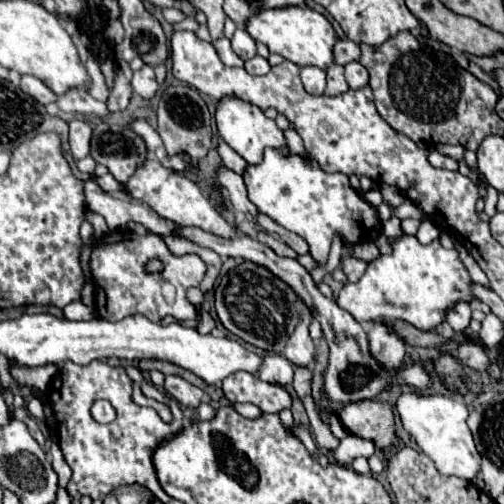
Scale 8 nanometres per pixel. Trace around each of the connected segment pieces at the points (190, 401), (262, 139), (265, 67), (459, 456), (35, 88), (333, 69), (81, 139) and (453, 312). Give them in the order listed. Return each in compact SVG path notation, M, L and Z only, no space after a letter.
M167 375L165 377L165 391L175 397L183 407L197 407L205 398L206 394L199 387L191 385L189 381L175 377L175 375Z
M225 95L225 97L217 103L215 123L217 123L219 135L221 135L247 163L257 163L257 161L261 161L265 147L281 147L281 145L285 145L283 131L275 125L273 119L265 117L263 111L261 111L257 105L247 103L247 101L241 101L239 97L233 97L233 95Z
M255 55L253 59L245 61L245 69L247 69L249 73L253 73L253 75L265 75L265 73L269 73L271 65L267 63L267 59L263 59L263 57Z
M403 393L397 401L397 411L403 427L411 433L417 445L431 457L437 471L443 475L455 475L465 481L473 481L481 471L481 455L475 449L471 429L467 425L469 411L465 403L443 395L421 397L415 393Z
M25 77L25 79L23 79L23 91L29 93L33 99L37 99L37 101L43 103L43 105L55 101L55 93L53 93L43 81L39 81L39 79L35 79L35 77Z
M331 63L327 67L327 89L325 89L325 95L339 95L343 91L347 91L349 85L343 77L343 67L337 65L337 63Z
M73 119L69 123L69 145L75 159L89 155L89 143L91 143L91 125L83 119Z
M459 301L459 303L453 303L449 309L447 309L447 315L445 315L447 323L457 331L457 333L463 333L471 321L471 307L469 303L465 301Z

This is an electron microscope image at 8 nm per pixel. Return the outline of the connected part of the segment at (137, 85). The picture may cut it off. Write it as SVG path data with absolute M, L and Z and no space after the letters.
M143 65L139 71L133 73L131 87L135 93L139 93L143 99L153 99L157 93L157 81L155 81L155 71L149 65Z

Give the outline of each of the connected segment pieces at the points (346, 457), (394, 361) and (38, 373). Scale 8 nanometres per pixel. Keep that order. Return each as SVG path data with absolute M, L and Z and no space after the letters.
M347 435L345 439L341 439L339 447L333 451L335 461L339 465L351 465L353 459L357 459L357 457L369 459L373 453L375 453L375 445L371 441L355 437L355 435Z
M383 321L373 323L373 327L369 329L369 345L373 357L377 357L377 361L381 361L385 369L397 369L409 349L405 339L399 337L395 329L385 325Z
M13 365L11 373L21 385L29 385L29 387L35 387L39 391L47 391L51 379L57 375L57 367L55 365L43 365L39 369L25 369L25 367Z

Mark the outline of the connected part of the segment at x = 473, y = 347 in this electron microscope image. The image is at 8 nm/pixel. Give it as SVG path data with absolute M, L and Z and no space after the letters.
M475 341L461 343L459 349L457 349L457 359L461 363L465 363L467 367L477 369L477 371L483 371L489 365L489 359L487 359L487 353L485 353L483 345L479 345Z

